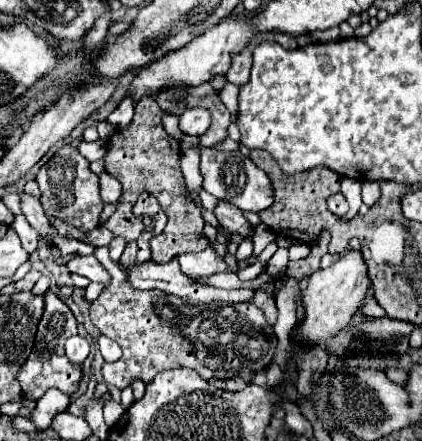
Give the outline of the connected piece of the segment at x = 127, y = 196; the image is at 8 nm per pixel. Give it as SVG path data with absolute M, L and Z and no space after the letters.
M143 97L139 105L135 107L133 121L125 129L119 129L109 139L107 155L103 159L105 171L113 175L123 187L123 193L117 201L117 211L107 221L107 229L113 235L125 237L127 243L139 237L139 219L133 217L131 207L135 205L141 191L151 191L159 199L159 205L163 207L163 211L167 213L169 223L165 231L151 239L153 259L159 263L171 261L175 255L181 255L181 253L199 253L207 249L207 235L203 233L205 221L201 217L201 209L195 205L195 201L191 199L185 187L183 173L179 169L179 153L181 153L179 141L169 137L161 125L159 105L151 97Z

